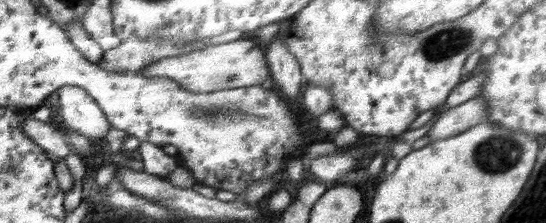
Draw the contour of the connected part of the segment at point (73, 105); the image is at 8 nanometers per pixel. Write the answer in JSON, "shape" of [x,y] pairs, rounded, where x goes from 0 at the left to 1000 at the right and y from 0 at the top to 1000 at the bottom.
{"shape":[[[119,381],[104,399],[110,475],[108,543],[115,570],[141,587],[172,632],[190,619],[205,574],[190,502],[156,399],[137,381]]]}

